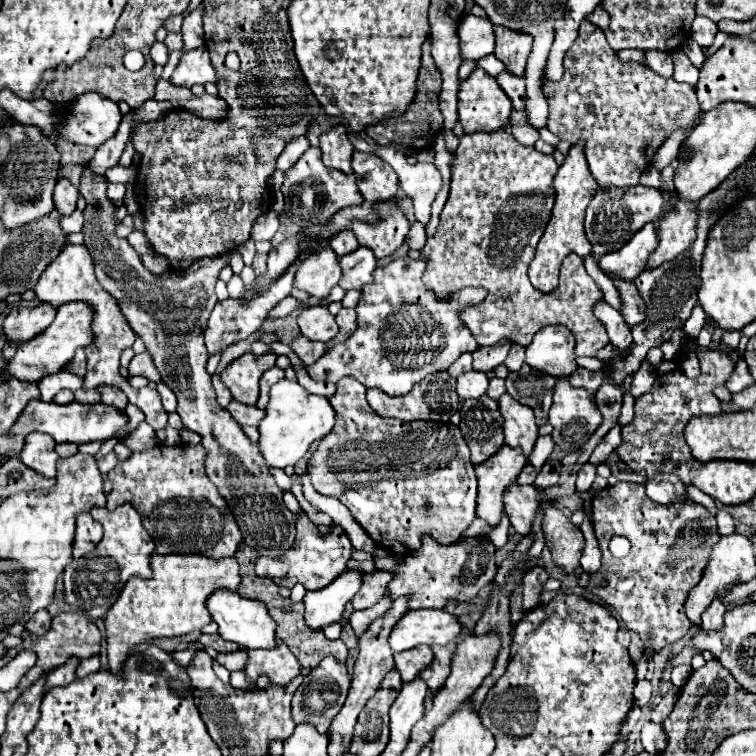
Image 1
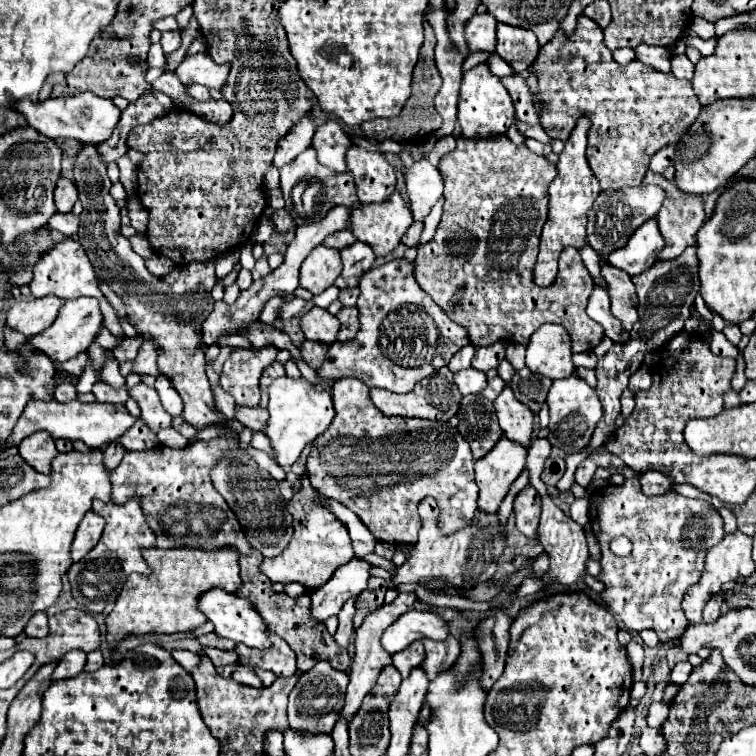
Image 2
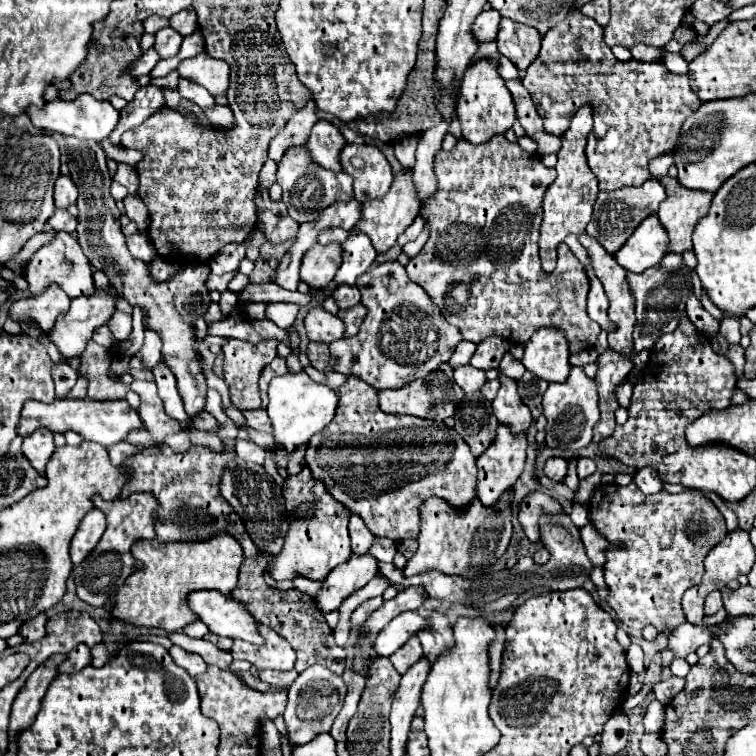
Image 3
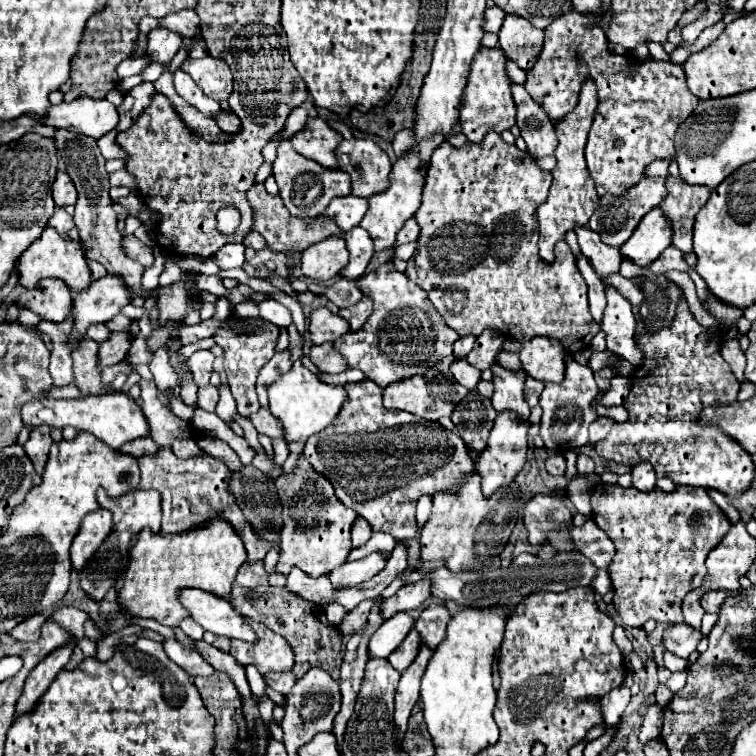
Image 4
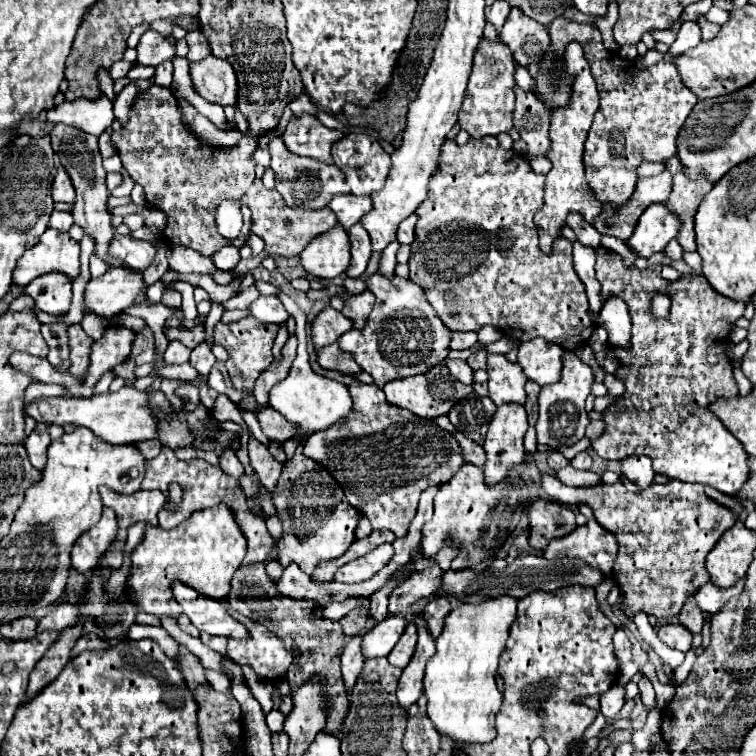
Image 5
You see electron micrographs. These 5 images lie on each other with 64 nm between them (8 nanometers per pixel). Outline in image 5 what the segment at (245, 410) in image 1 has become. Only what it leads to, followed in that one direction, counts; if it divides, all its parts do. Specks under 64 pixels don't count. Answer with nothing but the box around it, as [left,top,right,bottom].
[258,406,296,442]

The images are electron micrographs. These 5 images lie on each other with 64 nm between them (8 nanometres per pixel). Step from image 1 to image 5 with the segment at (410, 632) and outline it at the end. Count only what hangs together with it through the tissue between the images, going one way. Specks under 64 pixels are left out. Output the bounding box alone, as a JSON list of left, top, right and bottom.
[362,616,406,660]

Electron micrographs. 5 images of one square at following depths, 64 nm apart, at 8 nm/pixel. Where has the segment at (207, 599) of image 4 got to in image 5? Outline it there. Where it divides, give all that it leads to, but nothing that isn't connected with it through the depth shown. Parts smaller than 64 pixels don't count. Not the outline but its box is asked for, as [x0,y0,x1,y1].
[172,582,248,638]

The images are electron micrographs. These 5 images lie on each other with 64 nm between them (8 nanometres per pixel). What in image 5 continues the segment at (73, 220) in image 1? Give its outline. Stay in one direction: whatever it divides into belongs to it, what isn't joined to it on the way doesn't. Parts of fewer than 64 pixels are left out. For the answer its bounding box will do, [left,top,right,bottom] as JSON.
[50,210,74,232]

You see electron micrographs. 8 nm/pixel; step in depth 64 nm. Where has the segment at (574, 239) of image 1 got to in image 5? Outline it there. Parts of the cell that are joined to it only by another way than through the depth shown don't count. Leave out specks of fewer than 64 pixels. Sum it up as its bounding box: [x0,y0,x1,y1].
[536,42,600,252]

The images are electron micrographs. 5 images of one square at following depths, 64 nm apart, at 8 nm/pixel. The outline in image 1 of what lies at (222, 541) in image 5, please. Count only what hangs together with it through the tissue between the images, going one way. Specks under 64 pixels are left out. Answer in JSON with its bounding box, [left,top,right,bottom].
[104,554,240,674]

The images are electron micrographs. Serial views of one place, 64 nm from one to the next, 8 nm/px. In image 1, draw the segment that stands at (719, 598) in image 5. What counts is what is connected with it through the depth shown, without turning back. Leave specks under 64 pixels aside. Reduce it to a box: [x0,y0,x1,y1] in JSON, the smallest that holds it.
[702,600,724,630]

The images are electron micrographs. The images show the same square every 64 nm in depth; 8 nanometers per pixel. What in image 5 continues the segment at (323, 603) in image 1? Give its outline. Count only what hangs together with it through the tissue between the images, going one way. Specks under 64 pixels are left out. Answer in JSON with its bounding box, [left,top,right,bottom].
[334,544,394,584]

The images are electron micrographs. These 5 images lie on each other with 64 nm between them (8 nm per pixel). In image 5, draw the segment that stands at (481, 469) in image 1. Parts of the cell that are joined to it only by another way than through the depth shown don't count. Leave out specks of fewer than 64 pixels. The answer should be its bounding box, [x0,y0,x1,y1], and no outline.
[484,404,528,484]

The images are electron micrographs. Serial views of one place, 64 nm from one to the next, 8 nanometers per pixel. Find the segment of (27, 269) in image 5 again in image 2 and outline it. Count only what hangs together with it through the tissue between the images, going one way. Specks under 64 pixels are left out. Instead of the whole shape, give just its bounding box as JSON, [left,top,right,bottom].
[30,238,122,338]

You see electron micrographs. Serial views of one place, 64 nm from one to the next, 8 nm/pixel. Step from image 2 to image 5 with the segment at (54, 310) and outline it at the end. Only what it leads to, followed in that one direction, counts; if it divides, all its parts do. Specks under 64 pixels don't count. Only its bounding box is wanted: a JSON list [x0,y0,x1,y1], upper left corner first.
[26,274,72,314]

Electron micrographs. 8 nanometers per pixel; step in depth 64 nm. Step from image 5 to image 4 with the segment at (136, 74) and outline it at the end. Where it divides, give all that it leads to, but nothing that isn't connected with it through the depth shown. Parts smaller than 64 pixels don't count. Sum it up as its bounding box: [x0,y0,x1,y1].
[140,62,169,83]

